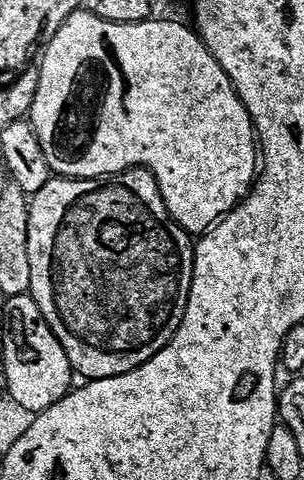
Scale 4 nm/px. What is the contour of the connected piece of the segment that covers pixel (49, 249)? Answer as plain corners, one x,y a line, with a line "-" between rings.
51,178
30,200
28,248
32,248
34,258
50,258
54,310
64,336
70,340
60,342
60,346
68,354
71,369
77,375
79,372
86,382
128,374
164,350
184,318
194,277
194,244
190,233
178,224
153,216
141,195
114,183
118,182
94,188
98,186
93,180

